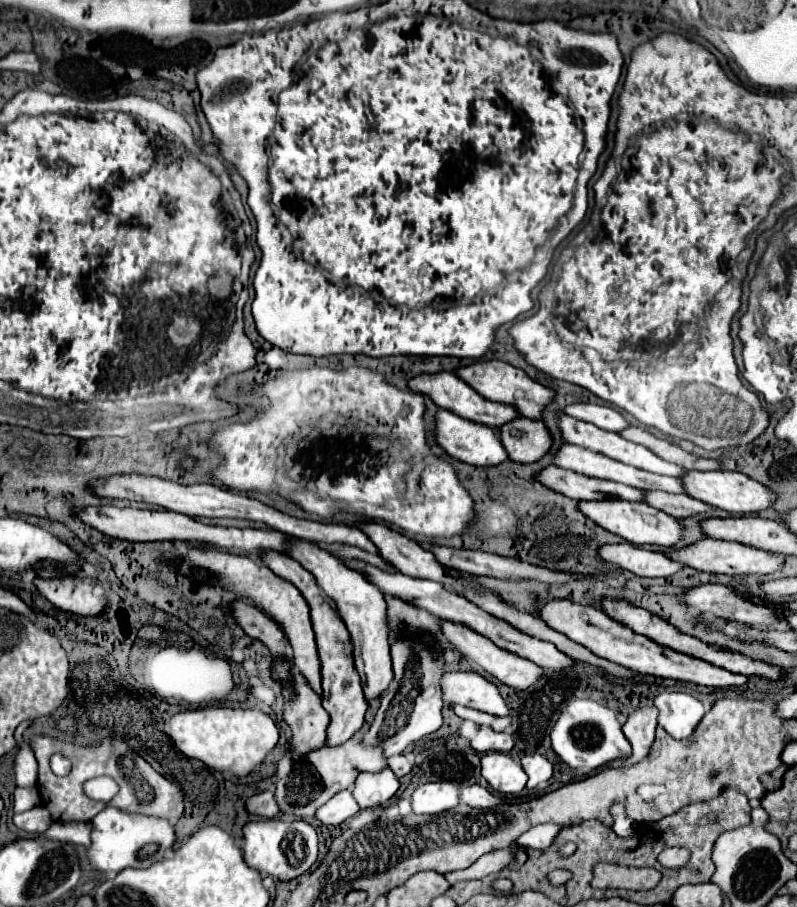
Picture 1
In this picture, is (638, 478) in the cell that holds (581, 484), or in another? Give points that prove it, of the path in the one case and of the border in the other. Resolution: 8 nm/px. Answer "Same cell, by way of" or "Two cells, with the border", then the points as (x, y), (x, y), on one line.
Two cells, with the border (552, 464), (558, 465), (563, 469), (570, 469), (581, 475), (608, 479), (643, 490)

